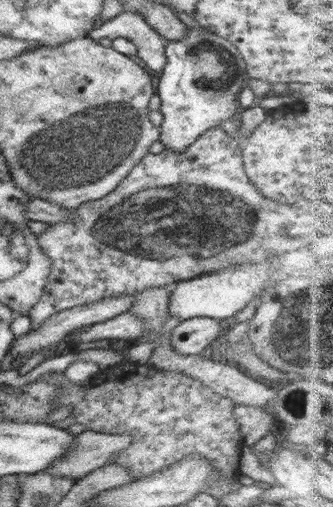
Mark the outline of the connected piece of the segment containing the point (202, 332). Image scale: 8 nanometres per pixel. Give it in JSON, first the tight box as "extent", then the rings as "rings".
{"extent":[168,318,225,355],"rings":[[[190,318],[176,326],[168,337],[176,354],[198,355],[225,333],[219,319]]]}

